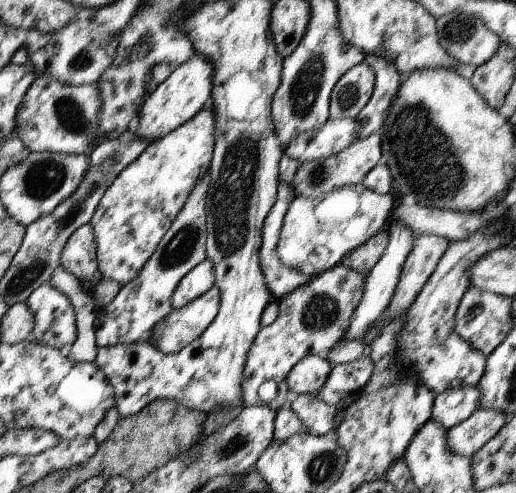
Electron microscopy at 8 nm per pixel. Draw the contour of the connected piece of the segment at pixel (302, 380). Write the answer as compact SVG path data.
M307 355L297 365L293 365L285 377L285 383L292 395L316 395L323 389L331 369L331 364L324 355Z

